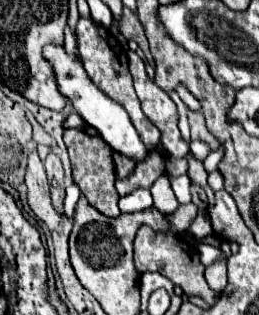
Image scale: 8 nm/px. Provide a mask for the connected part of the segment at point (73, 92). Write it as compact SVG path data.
M46 45L44 55L50 61L50 67L54 69L54 77L58 81L58 91L62 91L62 97L66 97L72 107L76 109L76 113L90 125L94 127L100 137L120 155L132 159L134 163L144 161L150 155L150 149L142 143L142 139L138 137L134 125L128 119L128 113L122 109L120 103L116 103L114 99L110 99L106 93L102 93L88 77L88 73L84 71L82 59L78 53L68 53L64 49L64 45Z

